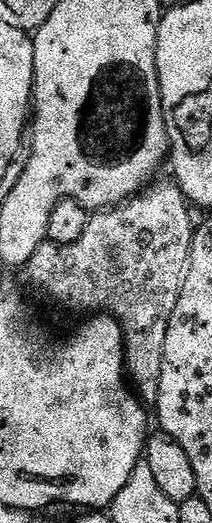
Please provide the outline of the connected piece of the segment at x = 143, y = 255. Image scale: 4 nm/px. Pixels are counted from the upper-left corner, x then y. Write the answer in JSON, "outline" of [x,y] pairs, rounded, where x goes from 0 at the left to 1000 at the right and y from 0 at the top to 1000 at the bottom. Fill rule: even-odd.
{"outline":[[[726,348],[590,386],[439,407],[396,432],[396,447],[335,467],[208,465],[118,505],[113,522],[160,551],[184,551],[292,589],[387,600],[533,604],[575,627],[594,662],[594,707],[608,732],[675,774],[726,776],[755,753],[755,700],[774,700],[774,646],[792,616],[849,570],[877,512],[896,505],[896,472],[915,461],[920,423],[896,423],[901,392],[835,350]]]}

